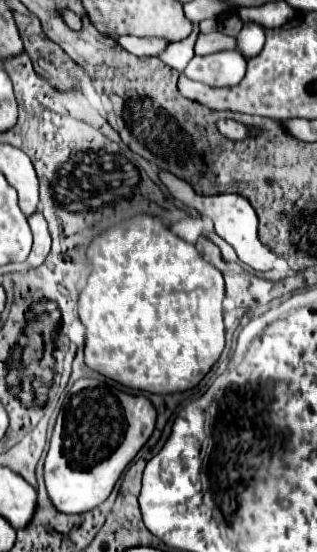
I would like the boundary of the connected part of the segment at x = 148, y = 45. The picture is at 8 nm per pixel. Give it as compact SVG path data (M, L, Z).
M111 35L121 47L125 47L129 53L133 55L157 55L161 49L167 47L165 39L139 39L139 37L131 37L131 35Z

